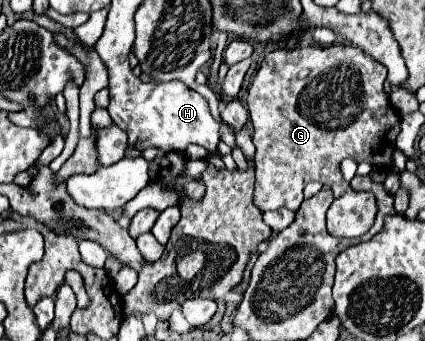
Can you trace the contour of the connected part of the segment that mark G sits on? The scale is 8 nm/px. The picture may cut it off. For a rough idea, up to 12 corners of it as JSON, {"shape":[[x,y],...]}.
{"shape":[[358,46],[270,52],[248,90],[254,204],[334,190],[328,232],[374,224],[340,162],[390,168],[400,116]]}

